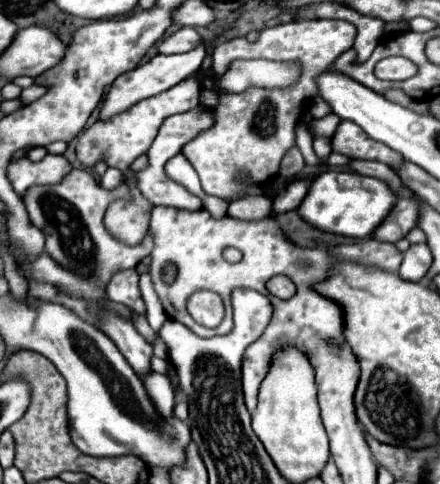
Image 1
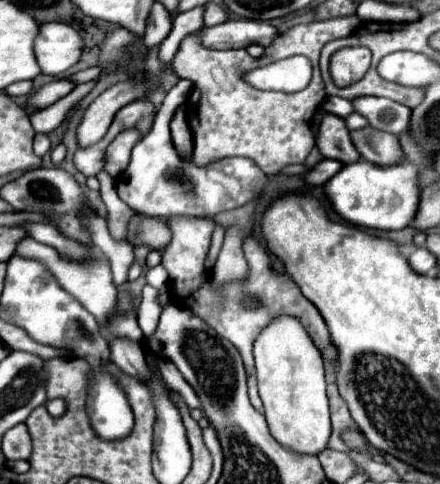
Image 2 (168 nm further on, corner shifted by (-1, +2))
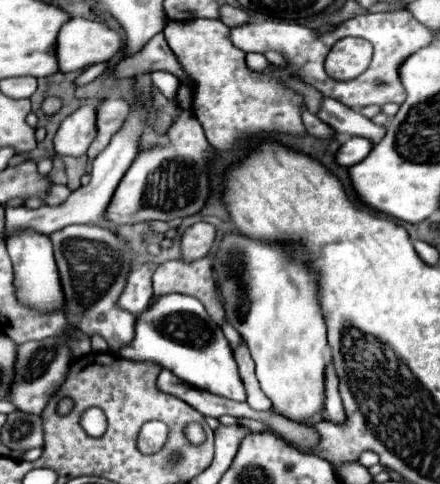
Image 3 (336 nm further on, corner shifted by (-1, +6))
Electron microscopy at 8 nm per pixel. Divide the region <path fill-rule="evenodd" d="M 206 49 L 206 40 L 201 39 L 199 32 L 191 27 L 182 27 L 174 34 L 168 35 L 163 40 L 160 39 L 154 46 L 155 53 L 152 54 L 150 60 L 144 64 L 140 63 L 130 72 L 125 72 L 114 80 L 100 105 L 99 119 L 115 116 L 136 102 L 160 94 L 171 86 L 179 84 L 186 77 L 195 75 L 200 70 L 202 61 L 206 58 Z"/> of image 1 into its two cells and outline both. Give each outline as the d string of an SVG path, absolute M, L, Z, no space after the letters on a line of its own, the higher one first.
M182 27L174 34L168 35L163 40L160 39L155 46L155 54L177 54L192 50L201 41L201 36L195 28Z
M201 39L197 43L197 46L193 47L192 50L184 51L184 53L169 55L154 53L152 54L152 58L146 63L140 63L140 65L130 70L130 72L125 72L118 76L105 93L105 97L100 105L99 119L107 119L110 116L115 116L119 112L127 110L127 108L130 108L136 102L155 96L155 94L160 94L171 88L171 86L179 84L186 77L195 75L200 70L202 61L206 58L206 49L206 40Z

